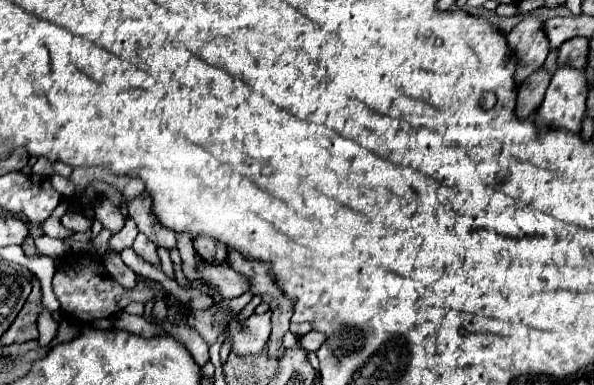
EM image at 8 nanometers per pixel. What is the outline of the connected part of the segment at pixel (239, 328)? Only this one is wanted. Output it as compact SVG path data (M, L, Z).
M272 310L266 314L252 314L248 320L238 320L234 314L226 326L226 332L232 340L232 352L236 354L258 354L270 338Z

